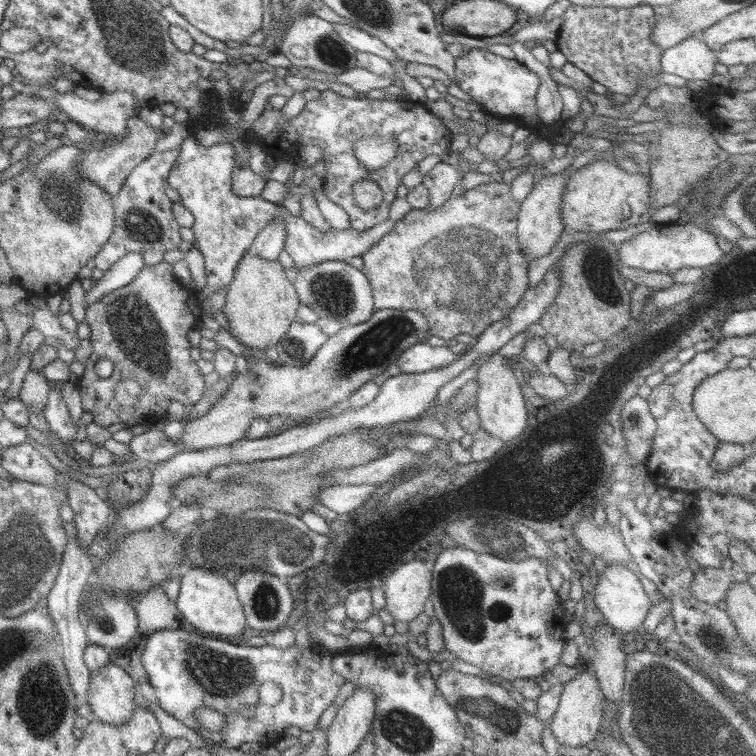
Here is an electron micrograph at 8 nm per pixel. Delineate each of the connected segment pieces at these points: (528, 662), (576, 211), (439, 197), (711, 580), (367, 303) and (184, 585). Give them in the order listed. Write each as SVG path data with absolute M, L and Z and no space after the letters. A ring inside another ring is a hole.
M446 543L434 557L430 580L431 608L442 628L443 648L457 660L473 664L500 680L533 679L551 670L560 663L559 656L566 643L563 632L568 622L564 618L563 602L545 574L546 561L538 558L503 560Z
M598 155L594 162L575 169L565 180L565 190L561 196L561 221L563 231L584 233L605 233L609 230L621 230L646 222L650 215L648 180L640 172L629 174L617 167L609 156Z
M435 160L431 170L422 176L421 184L425 186L429 195L429 204L425 206L425 209L431 210L441 206L452 196L451 190L459 182L460 174L456 166Z
M699 567L699 570L693 573L687 590L691 594L691 599L716 605L719 601L723 601L729 585L733 582L731 571L723 568Z
M327 260L320 262L313 267L305 268L297 272L293 278L292 285L297 295L298 302L301 305L307 305L313 309L313 312L319 318L328 317L341 321L343 326L361 324L373 314L372 292L365 276L355 268L352 268L349 262L339 262L337 260Z
M205 567L188 569L179 579L179 593L174 606L187 624L205 634L217 634L217 636L235 636L241 632L247 634L244 615L233 585L221 576L221 573L213 572L212 569Z

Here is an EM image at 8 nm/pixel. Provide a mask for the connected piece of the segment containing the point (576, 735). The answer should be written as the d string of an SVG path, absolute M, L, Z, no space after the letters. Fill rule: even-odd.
M582 667L573 678L563 683L562 686L557 708L551 715L548 728L559 745L585 746L595 737L601 725L601 704L603 704L604 698L599 691L597 679L585 670L585 667Z

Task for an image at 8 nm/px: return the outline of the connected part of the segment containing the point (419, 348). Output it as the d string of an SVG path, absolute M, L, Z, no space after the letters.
M425 342L403 350L395 363L402 374L419 374L443 368L456 357L447 346L433 347Z

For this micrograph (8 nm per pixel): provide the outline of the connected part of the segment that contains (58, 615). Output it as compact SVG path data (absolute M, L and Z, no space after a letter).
M76 538L69 539L63 552L53 586L49 589L45 598L45 604L43 604L56 630L57 654L59 654L61 662L63 662L63 666L67 670L71 692L75 694L75 698L81 700L81 703L87 703L85 692L87 690L87 682L89 682L90 671L87 670L82 660L82 652L85 650L88 642L84 631L85 627L79 623L77 612L79 597L81 597L83 586L85 586L87 576L92 572L93 567L93 561L91 561L88 553L78 548Z

